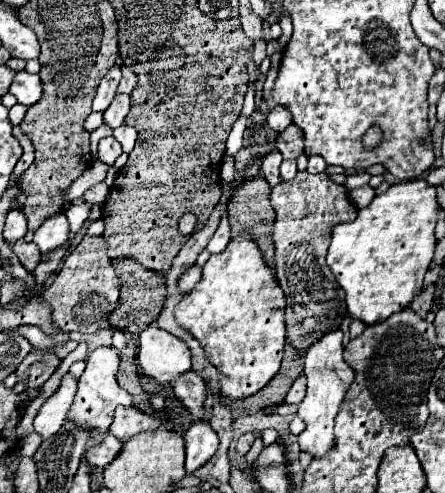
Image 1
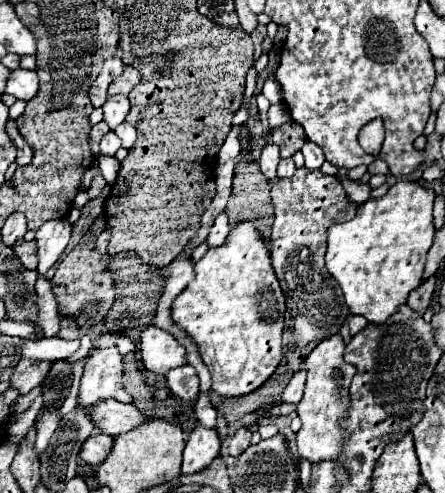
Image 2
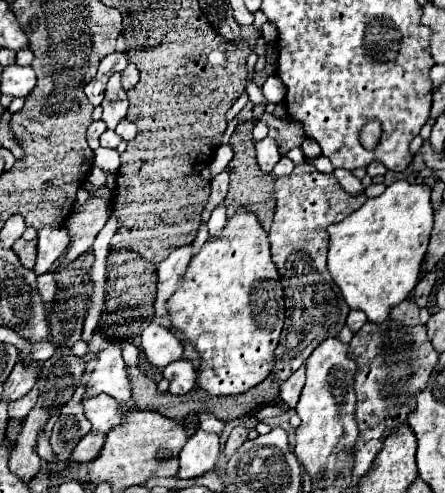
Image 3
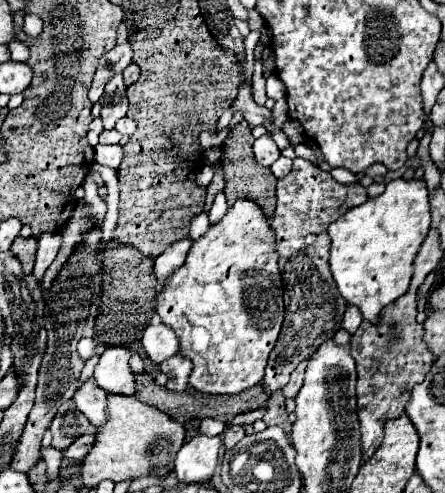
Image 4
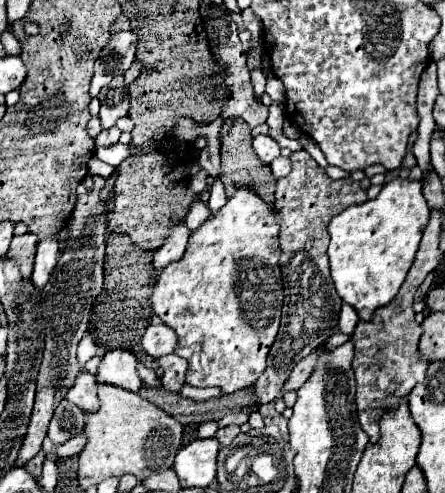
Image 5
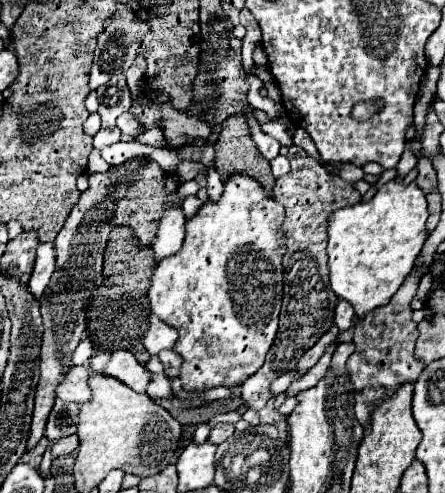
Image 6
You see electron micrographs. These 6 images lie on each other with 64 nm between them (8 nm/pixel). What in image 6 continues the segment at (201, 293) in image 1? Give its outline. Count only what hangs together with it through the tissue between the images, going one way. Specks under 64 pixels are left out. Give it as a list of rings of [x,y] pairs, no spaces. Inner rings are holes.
[[[232,174],[226,182],[224,182],[224,192],[220,196],[218,202],[204,202],[202,208],[186,220],[186,238],[182,248],[168,256],[162,258],[154,272],[152,272],[152,286],[148,290],[148,300],[150,300],[150,310],[166,324],[174,326],[178,330],[178,340],[174,344],[174,352],[178,352],[182,356],[182,366],[180,366],[180,382],[182,388],[186,392],[206,392],[218,386],[236,386],[242,384],[246,378],[250,378],[262,364],[266,358],[266,352],[270,350],[276,332],[278,332],[278,314],[280,314],[280,304],[282,304],[282,258],[286,254],[286,234],[282,230],[282,222],[284,222],[284,208],[264,192],[264,188],[260,186],[258,180],[254,180],[252,176],[246,174]]]

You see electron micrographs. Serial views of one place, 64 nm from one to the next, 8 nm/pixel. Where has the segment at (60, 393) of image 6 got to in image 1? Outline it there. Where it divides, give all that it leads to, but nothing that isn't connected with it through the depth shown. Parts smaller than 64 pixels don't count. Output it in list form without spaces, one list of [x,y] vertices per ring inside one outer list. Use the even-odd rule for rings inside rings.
[[[118,406],[114,410],[114,422],[108,426],[108,432],[120,440],[128,438],[128,436],[134,436],[136,432],[142,432],[142,430],[154,430],[158,428],[162,422],[158,418],[152,418],[144,412],[140,412],[138,408],[130,406],[130,408],[124,408],[124,406]]]

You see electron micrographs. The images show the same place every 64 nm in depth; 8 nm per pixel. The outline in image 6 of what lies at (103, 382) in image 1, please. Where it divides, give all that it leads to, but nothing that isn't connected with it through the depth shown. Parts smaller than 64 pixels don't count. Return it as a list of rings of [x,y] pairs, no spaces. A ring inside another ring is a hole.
[[[128,350],[112,352],[112,360],[102,372],[108,376],[116,376],[136,392],[146,392],[148,384],[152,382],[152,372],[146,366],[142,366]]]

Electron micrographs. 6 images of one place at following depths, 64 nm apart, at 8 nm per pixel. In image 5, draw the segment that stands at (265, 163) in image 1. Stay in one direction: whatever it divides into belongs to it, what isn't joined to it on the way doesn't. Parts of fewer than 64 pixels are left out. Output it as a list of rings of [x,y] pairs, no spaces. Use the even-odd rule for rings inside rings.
[[[262,134],[256,136],[254,138],[254,150],[264,164],[270,164],[274,158],[280,156],[280,146],[272,136],[262,136]]]

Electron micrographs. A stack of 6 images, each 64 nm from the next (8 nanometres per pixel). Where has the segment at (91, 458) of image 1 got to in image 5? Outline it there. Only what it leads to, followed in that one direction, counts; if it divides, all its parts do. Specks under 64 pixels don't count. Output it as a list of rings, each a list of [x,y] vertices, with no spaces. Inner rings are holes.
[[[78,434],[78,436],[70,438],[68,442],[60,444],[60,446],[56,448],[56,454],[58,454],[60,458],[68,458],[68,456],[76,456],[78,452],[82,452],[82,448],[84,448],[84,436]]]

